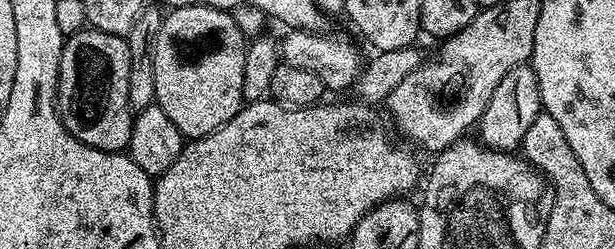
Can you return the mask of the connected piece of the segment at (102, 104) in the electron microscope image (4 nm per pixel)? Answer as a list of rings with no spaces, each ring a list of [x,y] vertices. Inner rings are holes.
[[[81,30],[67,35],[60,54],[58,113],[80,142],[105,152],[121,152],[130,143],[134,116],[128,98],[130,45],[107,32]]]

